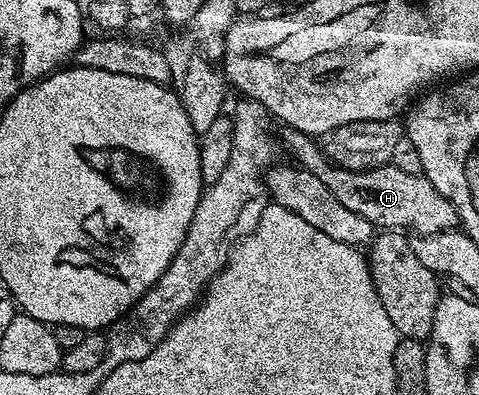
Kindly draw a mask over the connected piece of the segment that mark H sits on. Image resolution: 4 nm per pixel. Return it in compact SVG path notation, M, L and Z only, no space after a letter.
M286 127L280 143L286 146L297 166L310 171L335 195L347 209L352 209L360 217L364 217L376 229L407 229L411 227L415 236L431 235L448 231L459 226L458 214L450 200L444 198L423 174L404 173L404 169L396 169L392 165L377 167L371 171L349 171L339 167L326 156L319 140L312 135L305 135L296 129Z

